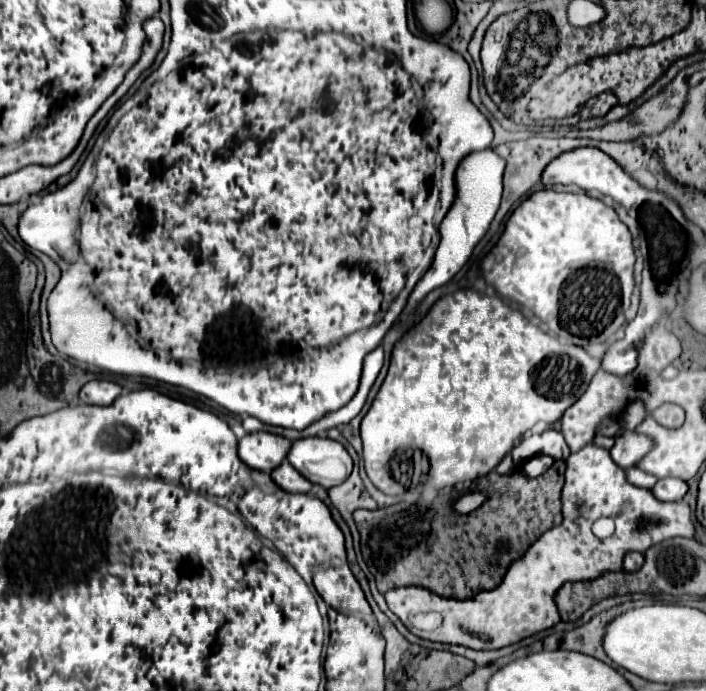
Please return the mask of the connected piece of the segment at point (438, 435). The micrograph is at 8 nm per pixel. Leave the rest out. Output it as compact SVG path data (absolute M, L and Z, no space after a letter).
M494 288L495 293L491 296L488 294L484 294L484 292L474 292L474 290L458 290L458 292L454 292L454 294L448 294L448 296L444 296L444 298L440 298L430 310L428 310L428 314L416 324L416 326L412 326L398 342L396 342L396 346L394 346L394 350L392 350L392 358L390 358L390 368L388 368L388 374L386 374L386 378L384 378L384 384L380 386L380 390L378 390L378 394L376 394L376 398L374 398L374 402L372 402L372 406L370 406L370 410L366 412L366 416L362 418L362 426L360 426L360 434L362 434L362 442L364 442L364 464L366 464L366 472L368 472L368 478L372 480L372 484L380 490L380 492L384 492L384 494L388 494L388 496L394 496L394 492L398 492L398 480L394 480L392 476L390 476L390 458L394 456L394 452L396 450L400 450L400 448L422 448L422 452L426 452L426 458L428 458L428 462L430 462L430 484L434 484L434 488L436 490L440 490L440 488L446 488L446 486L454 486L454 484L458 484L458 482L466 482L466 480L476 480L476 478L480 478L480 476L486 476L490 470L494 470L500 462L502 462L502 458L514 448L514 442L518 440L518 438L522 438L536 422L546 422L546 424L554 424L554 422L558 422L560 418L562 418L562 414L566 412L566 408L570 408L582 394L584 394L584 390L588 388L588 384L590 384L590 380L592 380L592 376L596 374L596 370L598 370L598 358L592 358L584 348L580 348L580 346L566 346L566 344L562 344L562 342L558 342L554 336L550 336L550 332L548 330L548 326L530 310L530 308L526 308L526 306L522 306L522 304L518 304L518 302L514 302L514 300L510 300L510 298L504 298L504 296L500 296L498 292L496 292L496 288Z

